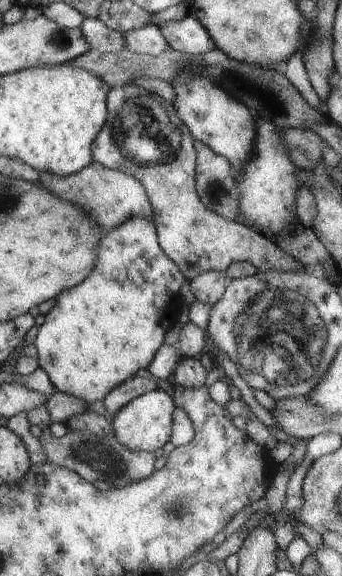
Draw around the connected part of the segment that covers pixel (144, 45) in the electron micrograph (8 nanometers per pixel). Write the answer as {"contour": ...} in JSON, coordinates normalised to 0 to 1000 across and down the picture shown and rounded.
{"contour":[[[427,42],[421,47],[398,47],[363,57],[365,83],[380,89],[427,94],[468,95],[491,85],[491,71],[480,68],[468,47],[456,42]]]}

